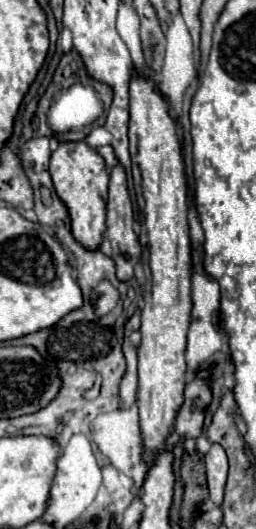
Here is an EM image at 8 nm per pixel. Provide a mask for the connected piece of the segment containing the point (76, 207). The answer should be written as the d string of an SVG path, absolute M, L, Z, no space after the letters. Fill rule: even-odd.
M84 141L78 143L60 143L50 159L50 175L54 181L56 195L68 207L70 229L74 239L88 247L90 251L98 249L102 235L106 231L106 201L108 201L108 173L104 159L90 149Z

